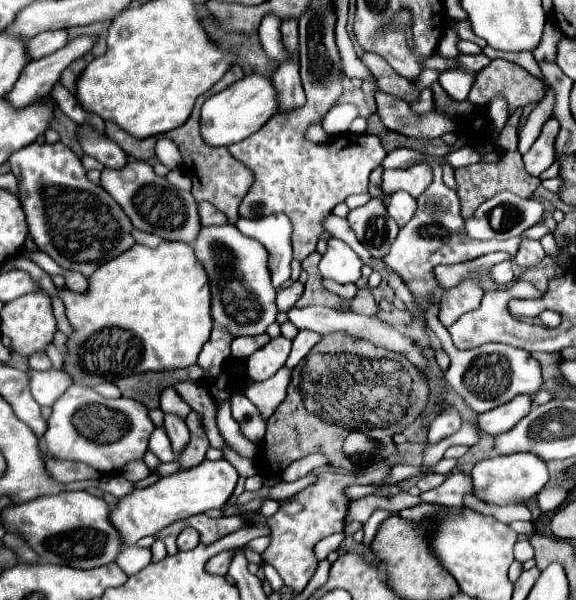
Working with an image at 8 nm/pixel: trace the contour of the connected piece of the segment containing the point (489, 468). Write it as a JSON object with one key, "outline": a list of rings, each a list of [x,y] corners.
{"outline":[[[511,453],[511,455],[497,455],[479,461],[473,471],[473,487],[475,495],[491,505],[513,505],[519,499],[529,499],[537,495],[543,485],[549,481],[547,463],[537,457],[535,453]]]}

